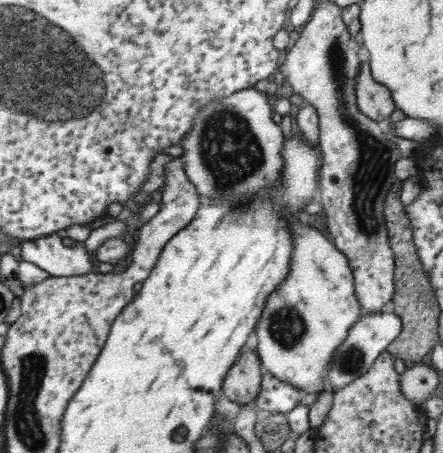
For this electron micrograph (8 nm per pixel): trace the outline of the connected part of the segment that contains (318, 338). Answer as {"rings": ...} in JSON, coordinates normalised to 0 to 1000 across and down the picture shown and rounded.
{"rings":[[[664,477],[650,483],[659,492],[659,514],[666,523],[659,603],[603,664],[603,682],[576,731],[582,751],[576,777],[585,781],[598,819],[616,823],[625,837],[657,845],[688,868],[720,868],[734,857],[743,797],[786,746],[786,733],[813,704],[819,682],[804,656],[797,598],[788,592],[779,561],[761,554],[738,528],[729,528],[725,514],[679,497],[675,483]]]}

